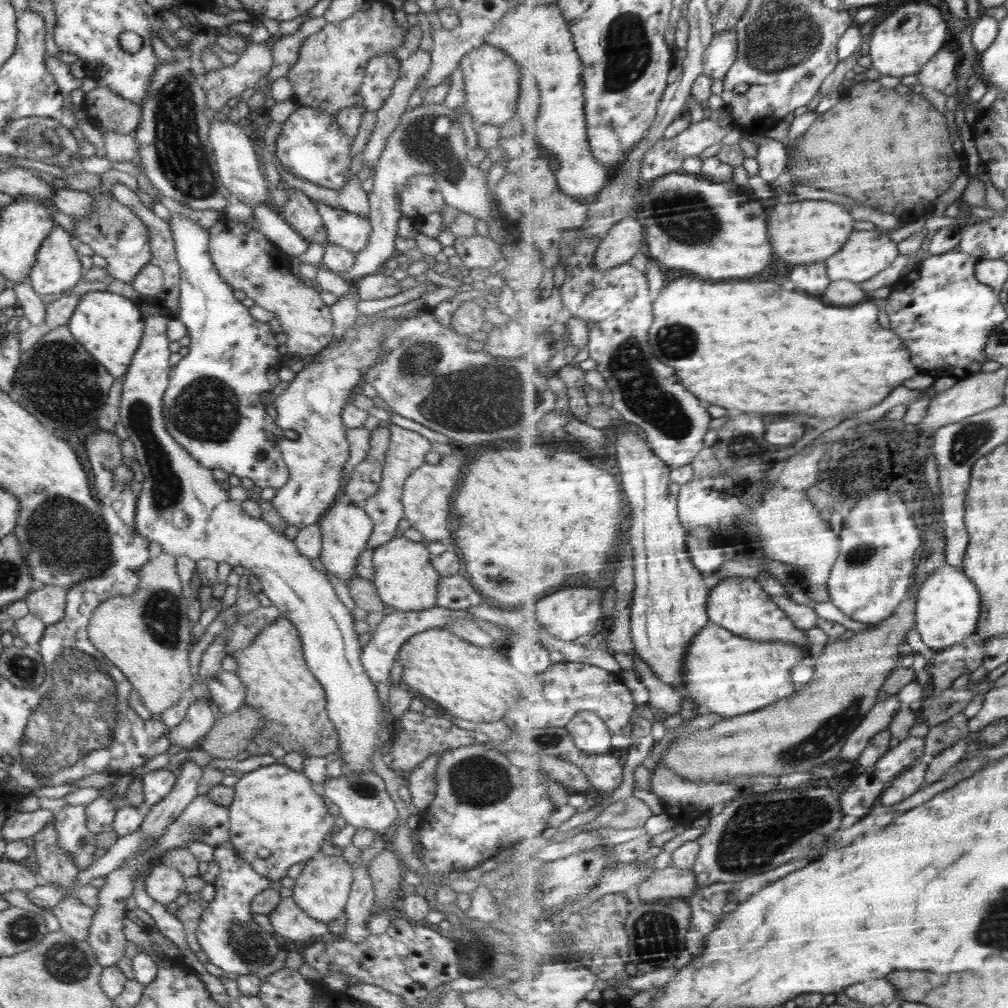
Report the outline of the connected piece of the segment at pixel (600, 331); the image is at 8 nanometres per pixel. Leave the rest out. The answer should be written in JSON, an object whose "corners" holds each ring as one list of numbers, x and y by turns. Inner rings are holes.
{"corners":[[582,228,567,230,562,237,560,264,563,276,557,286,556,292,563,297,565,306,571,310,576,318,590,320,591,341,587,346,590,356,599,362,597,370,605,376,613,392,612,405,622,416,631,423,639,426,653,446,657,456,673,468,683,468,691,465,694,458,704,450,704,438,710,432,712,414,708,408,702,406,702,400,692,394,676,376,676,370,668,364,660,362,654,356,651,342,651,328,656,320,652,297,651,280,647,272,640,271,632,262,616,265,607,271,599,271,595,265,595,258,603,237,587,239]]}

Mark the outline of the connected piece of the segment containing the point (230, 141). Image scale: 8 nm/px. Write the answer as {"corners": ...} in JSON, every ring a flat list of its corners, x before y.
{"corners":[[218,116,209,124,209,141,212,145,218,176,222,185,230,192,234,200,246,204,259,205,269,201,270,184,266,175,260,171,253,142,245,132,242,132,235,122,223,122]]}

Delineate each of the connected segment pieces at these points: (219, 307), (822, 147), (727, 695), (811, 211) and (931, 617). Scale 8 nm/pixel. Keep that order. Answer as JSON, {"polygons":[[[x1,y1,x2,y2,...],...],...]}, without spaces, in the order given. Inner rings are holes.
{"polygons":[[[173,214,169,220,167,220,172,231,174,239,174,248,178,264,180,265,180,296,179,296,179,311,177,312,177,319,182,321,182,324,187,328,187,336,190,337,189,352,186,354,176,365,171,367,169,372,168,387,162,397,162,420,164,420,164,426,166,426,166,432,170,434,171,438,174,438,178,442,178,446,182,450,186,450,187,454,190,454,194,461,197,461,201,466,204,466,210,471,222,470,229,475,238,476,239,478,250,478,254,482,255,486,263,488,282,488,288,480,289,473,282,459,282,454,276,444,276,439,281,436,281,432,276,426,276,422,272,419,266,407,260,402,260,395,263,392,270,393,273,388,276,388,281,382,278,378,278,371,284,366,285,362,282,359,280,353,278,353,278,342,276,341,276,334,270,329,269,323,260,322,255,319,249,311,249,308,242,305,242,303,234,297,233,288,226,284,222,280,222,277,218,274,218,269,213,265,210,253,209,253,209,234,207,230,201,229,199,224,188,217],[258,455,266,455,265,460,258,460]],[[863,78,853,83,848,97,841,98,828,114,820,115,810,130,799,138,795,149,789,152,789,164,800,186,835,191,857,202,866,202,866,206,899,216,904,224,933,214,936,200,950,192,952,184,967,172,961,154,954,151,948,118,935,109,923,93,902,95,884,87,879,80],[854,138,858,138,858,146,852,142]],[[711,621,689,648,684,682,703,711,741,717,794,696,798,690,793,671,809,660,812,656,804,647,746,638]],[[804,200,792,204,774,203,770,217,770,236,776,254,786,262,814,264,828,261,848,244,855,233,856,219,852,211,842,204,828,200]],[[948,562,931,573,921,588,917,602,917,628,923,642,936,652,960,645,975,635,981,616,982,594,976,582]]]}

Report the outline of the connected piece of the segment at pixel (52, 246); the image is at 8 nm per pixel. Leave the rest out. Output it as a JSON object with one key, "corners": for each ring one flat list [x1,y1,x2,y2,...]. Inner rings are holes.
{"corners":[[54,226,36,253,29,275,32,288,39,295,62,293,82,280,82,264,76,255,76,242,61,226]]}

